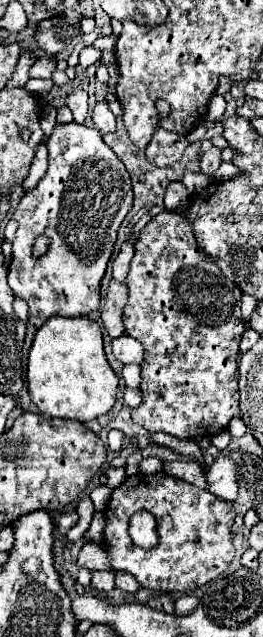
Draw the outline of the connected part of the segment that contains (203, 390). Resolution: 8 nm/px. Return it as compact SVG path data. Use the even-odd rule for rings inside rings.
M163 211L159 215L153 217L151 223L147 223L141 233L139 233L139 241L135 243L135 255L131 259L131 269L127 273L127 279L125 279L127 287L129 287L129 299L123 307L123 325L125 325L125 331L135 337L137 341L143 343L145 347L145 359L141 363L141 395L143 395L143 401L139 407L133 409L133 421L137 425L143 425L149 433L157 433L157 431L163 431L163 433L169 433L177 439L195 439L199 435L203 437L211 437L211 435L217 435L221 429L227 429L229 427L229 421L233 417L239 415L239 389L237 389L237 355L239 355L239 341L241 341L241 333L245 331L245 323L241 319L241 289L237 289L237 285L233 281L229 281L221 269L209 259L209 255L197 245L197 239L193 235L193 229L191 225L187 223L187 219L175 211Z

